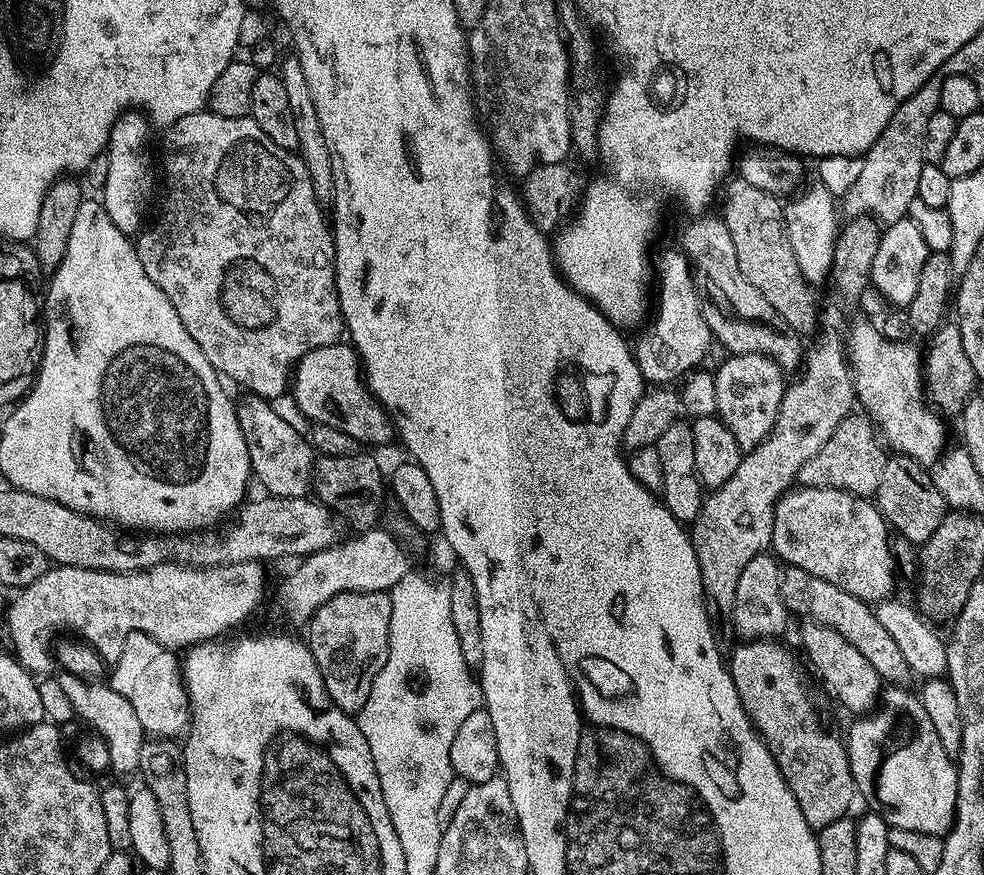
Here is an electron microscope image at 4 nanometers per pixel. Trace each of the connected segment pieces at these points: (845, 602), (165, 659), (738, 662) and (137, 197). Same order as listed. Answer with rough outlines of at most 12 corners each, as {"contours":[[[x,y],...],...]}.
{"contours":[[[784,568],[789,613],[838,630],[881,681],[912,671],[871,603],[806,570]],[[132,632],[110,687],[149,737],[189,727],[181,657]],[[779,639],[727,657],[738,698],[813,830],[858,800]],[[129,110],[106,145],[102,203],[129,234],[145,227],[156,180],[150,120]]]}

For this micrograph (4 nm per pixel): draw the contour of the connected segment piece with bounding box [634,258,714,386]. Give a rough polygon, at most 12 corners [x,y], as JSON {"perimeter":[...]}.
{"perimeter":[[687,259],[664,260],[656,325],[634,344],[652,386],[691,373],[714,340]]}

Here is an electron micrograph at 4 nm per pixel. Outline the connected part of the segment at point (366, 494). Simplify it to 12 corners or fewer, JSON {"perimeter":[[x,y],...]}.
{"perimeter":[[320,456],[311,491],[356,530],[377,527],[386,476],[363,456]]}

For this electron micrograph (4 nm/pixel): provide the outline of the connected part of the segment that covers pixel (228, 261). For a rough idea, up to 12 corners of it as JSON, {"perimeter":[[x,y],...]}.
{"perimeter":[[251,115],[167,125],[136,253],[271,402],[345,331],[336,242]]}

